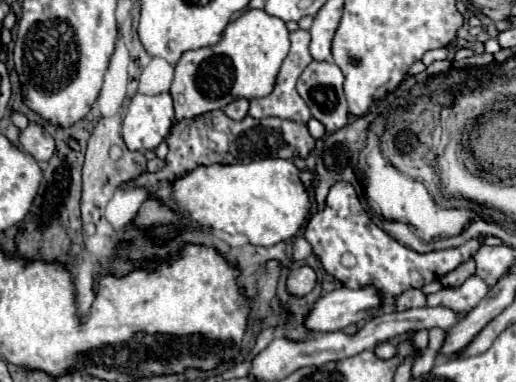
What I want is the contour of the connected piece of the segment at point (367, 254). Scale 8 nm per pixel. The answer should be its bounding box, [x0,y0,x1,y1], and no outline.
[304,182,480,304]

